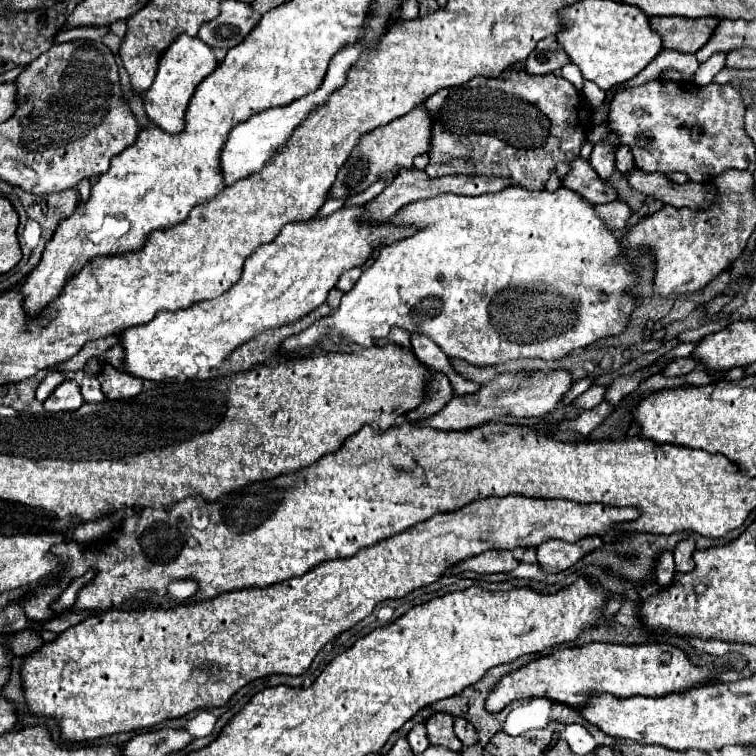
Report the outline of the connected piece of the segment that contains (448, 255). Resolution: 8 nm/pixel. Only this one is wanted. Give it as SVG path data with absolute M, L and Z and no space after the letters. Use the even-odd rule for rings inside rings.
M509 186L503 188L501 192L495 194L481 194L481 196L461 196L461 194L445 194L445 196L435 196L435 198L427 198L427 200L419 200L413 204L407 204L405 208L401 208L399 212L395 212L395 216L391 218L391 222L395 226L407 226L407 224L415 224L417 232L409 238L403 240L395 240L393 244L381 244L379 246L379 256L375 258L373 266L367 268L361 278L355 282L355 286L343 294L339 308L325 316L319 318L313 326L309 326L307 330L287 338L281 344L281 350L287 354L293 354L297 350L313 350L313 348L323 348L327 342L339 342L345 340L351 346L361 346L361 348L369 348L375 346L377 342L385 340L385 336L389 336L391 328L397 326L401 330L407 330L409 334L413 332L425 332L425 336L429 336L435 344L441 346L441 350L447 354L447 358L461 358L473 366L495 366L495 364L505 364L517 358L541 358L541 360L559 360L563 356L567 356L571 350L577 348L585 348L589 344L593 344L599 338L611 336L611 334L619 334L625 324L629 314L633 312L633 308L637 306L637 302L633 300L631 294L627 294L627 288L633 286L635 282L635 270L631 266L629 260L625 260L623 256L623 248L617 242L617 234L611 232L603 220L593 212L593 206L585 200L581 200L579 194L559 188L557 192L529 192L523 190L519 186ZM599 292L607 294L607 300L603 300L599 296Z

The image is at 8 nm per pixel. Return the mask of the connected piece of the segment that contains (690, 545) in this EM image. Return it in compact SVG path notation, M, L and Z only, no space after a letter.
M689 536L685 540L681 540L675 550L673 550L673 556L675 556L675 566L679 572L691 572L693 570L693 558L691 554L695 552L695 540Z

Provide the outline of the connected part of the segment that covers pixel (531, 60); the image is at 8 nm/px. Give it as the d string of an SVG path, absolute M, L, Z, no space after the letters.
M553 36L541 40L535 50L529 54L525 62L525 70L529 74L551 74L561 70L569 62L569 56L565 50L555 42Z

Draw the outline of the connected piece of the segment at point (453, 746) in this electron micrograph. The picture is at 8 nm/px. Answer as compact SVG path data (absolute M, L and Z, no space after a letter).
M433 712L431 718L425 722L429 744L441 744L449 750L459 752L463 744L457 740L453 732L453 716L447 712Z

